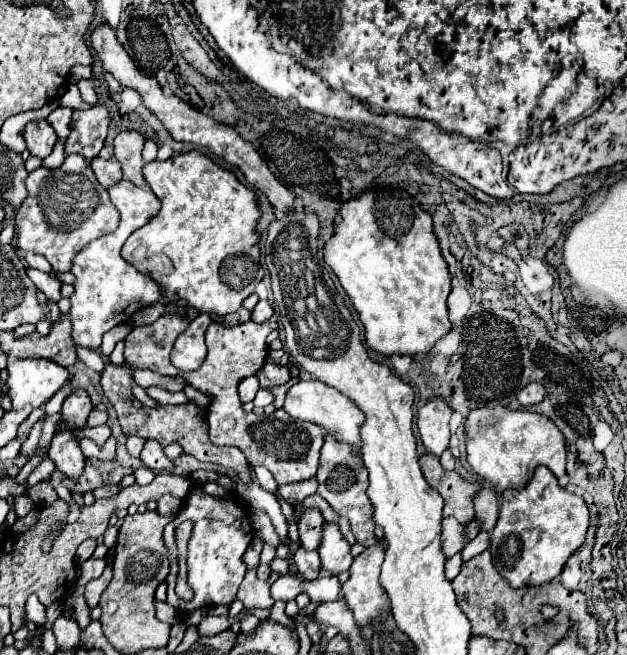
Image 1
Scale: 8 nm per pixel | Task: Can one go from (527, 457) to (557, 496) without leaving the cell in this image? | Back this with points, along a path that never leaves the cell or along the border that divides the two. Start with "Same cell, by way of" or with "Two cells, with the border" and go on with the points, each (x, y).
Two cells, with the border (499, 497), (507, 489), (524, 489), (533, 478), (535, 469), (541, 465), (547, 466), (549, 471), (558, 478)

